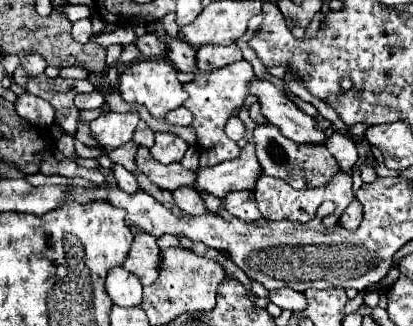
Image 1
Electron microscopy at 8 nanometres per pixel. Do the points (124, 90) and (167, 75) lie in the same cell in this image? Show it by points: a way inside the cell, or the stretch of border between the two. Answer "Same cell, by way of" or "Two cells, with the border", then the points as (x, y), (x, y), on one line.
Same cell, by way of (148, 79)

